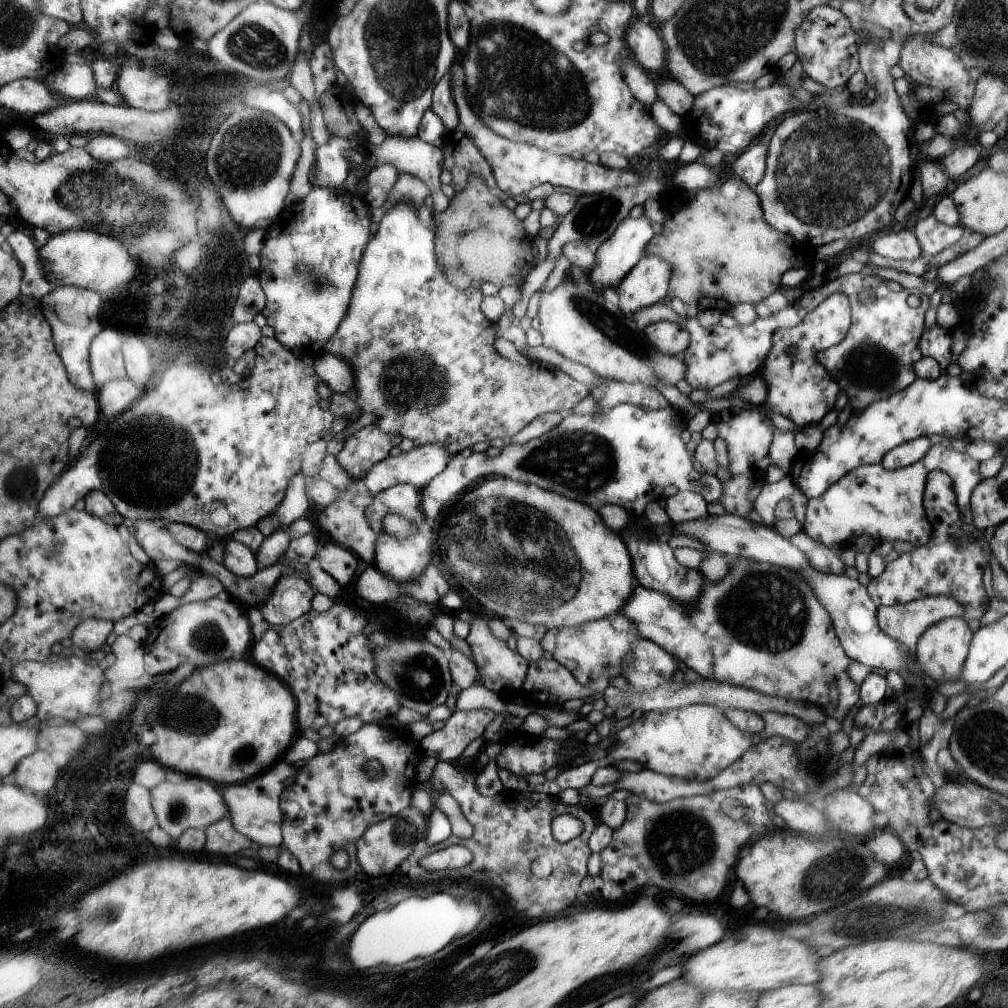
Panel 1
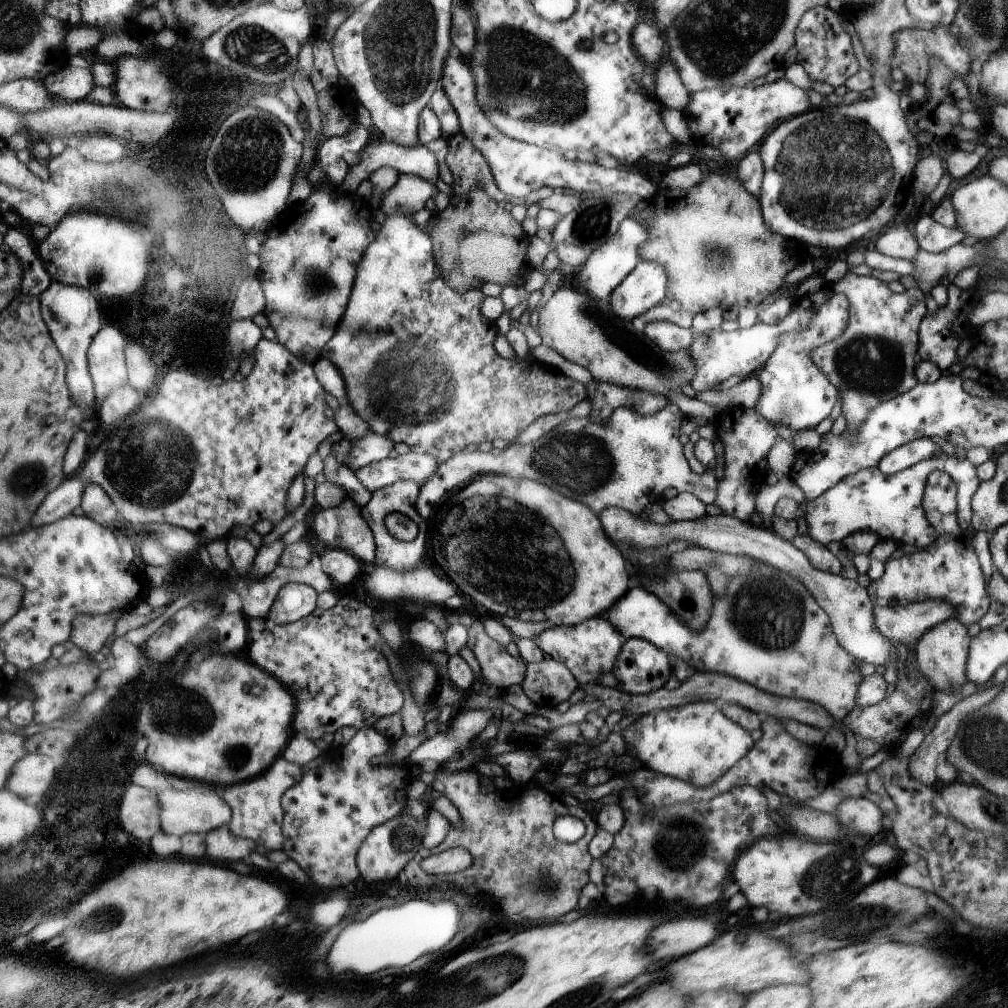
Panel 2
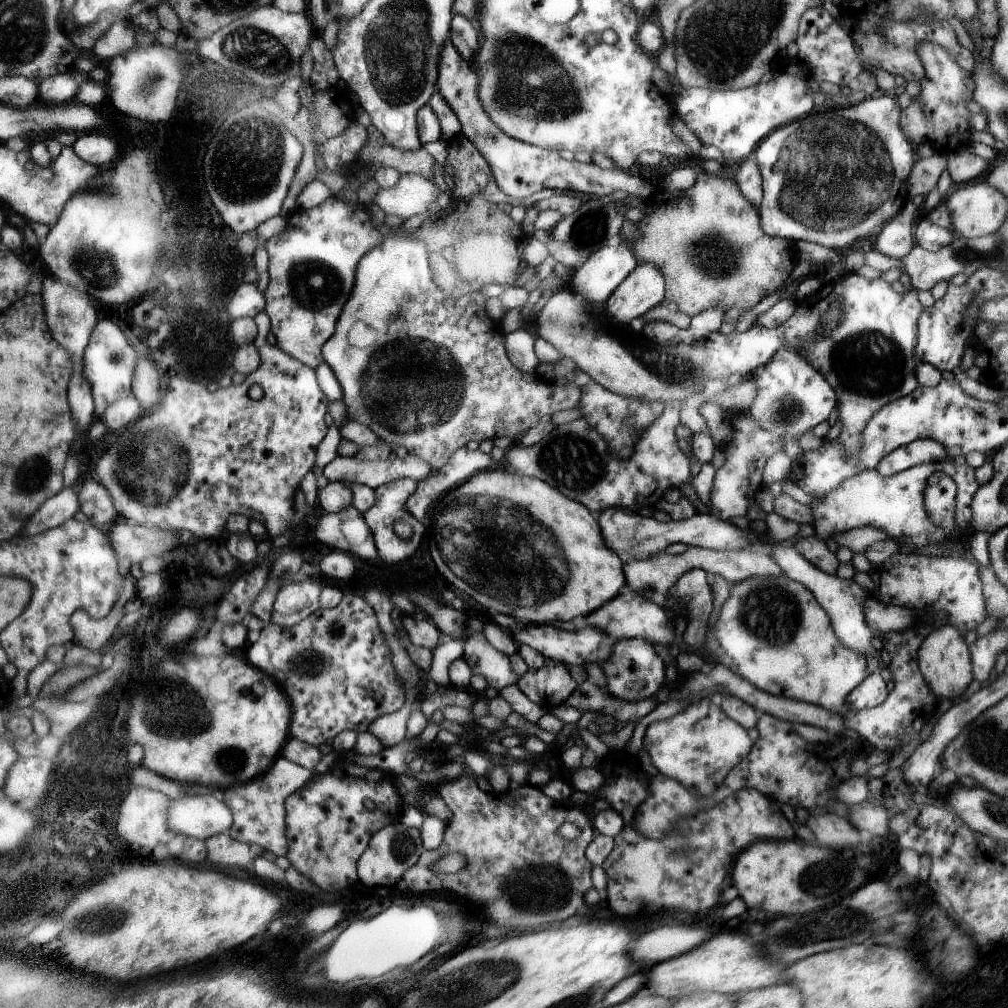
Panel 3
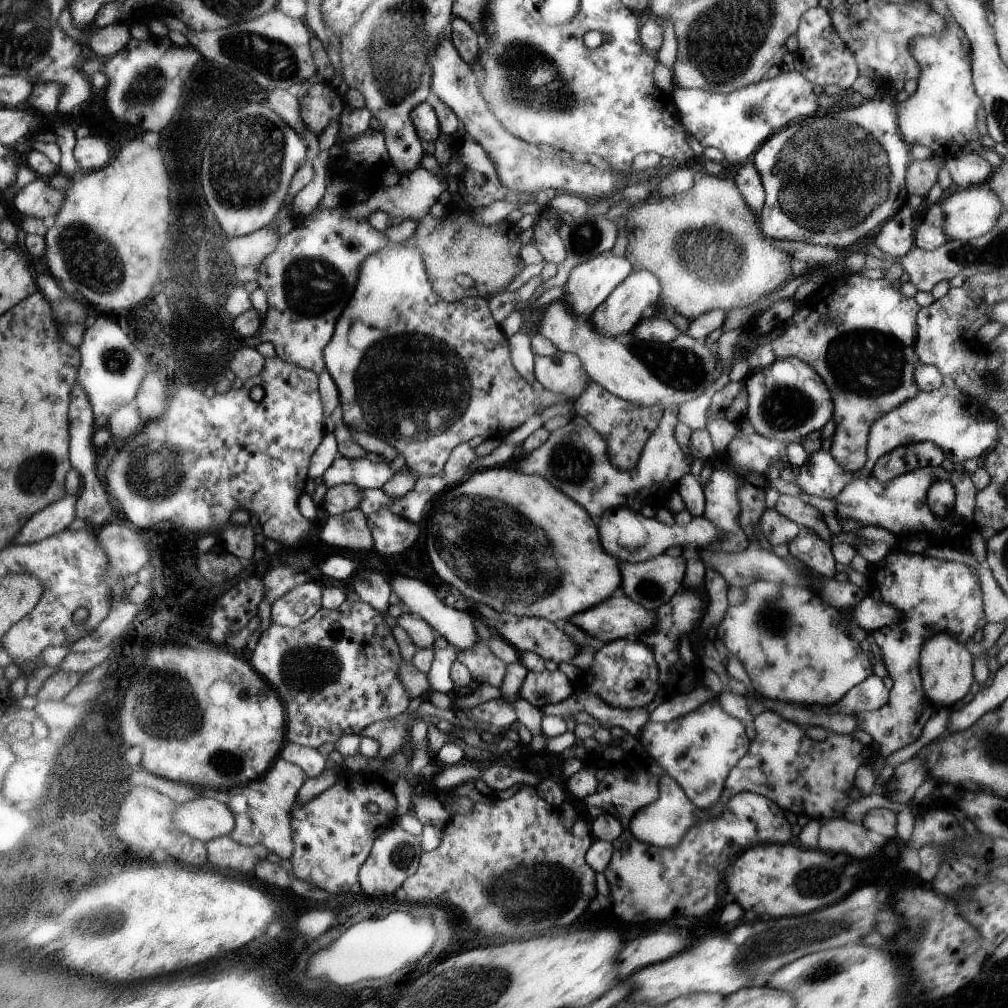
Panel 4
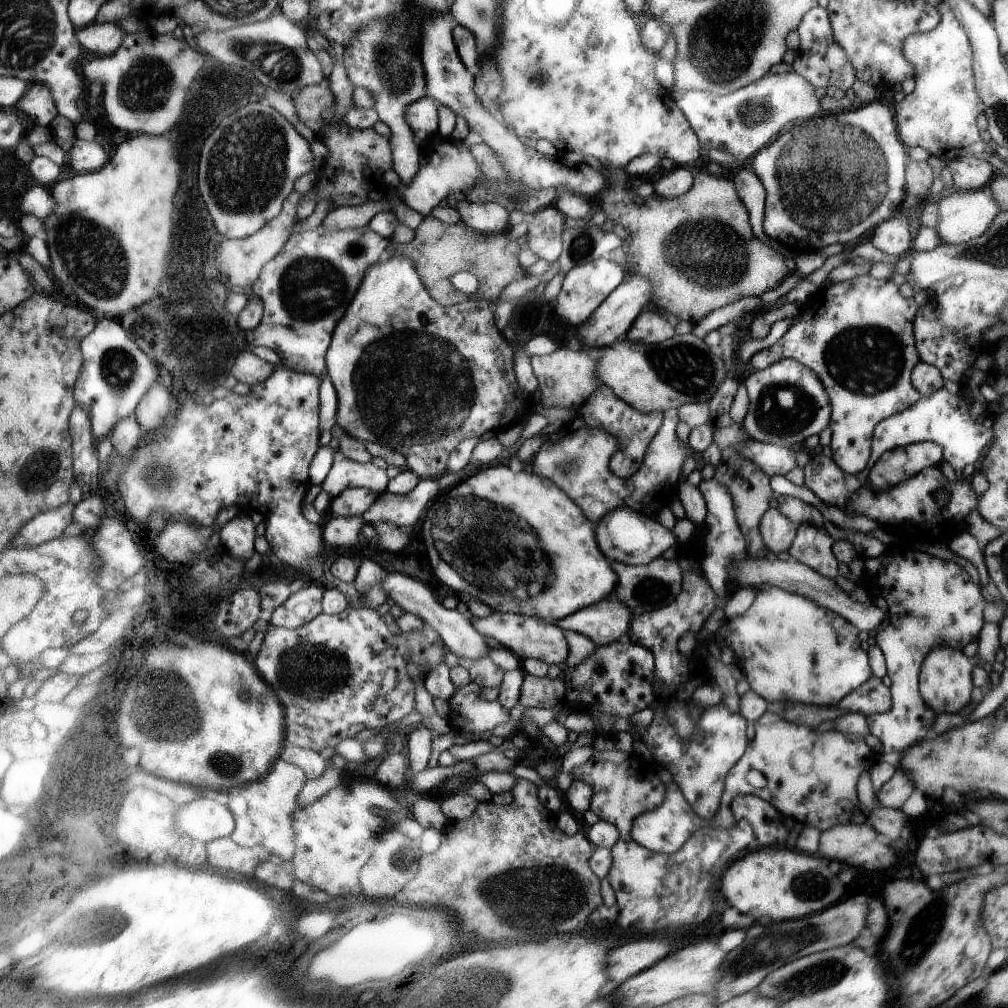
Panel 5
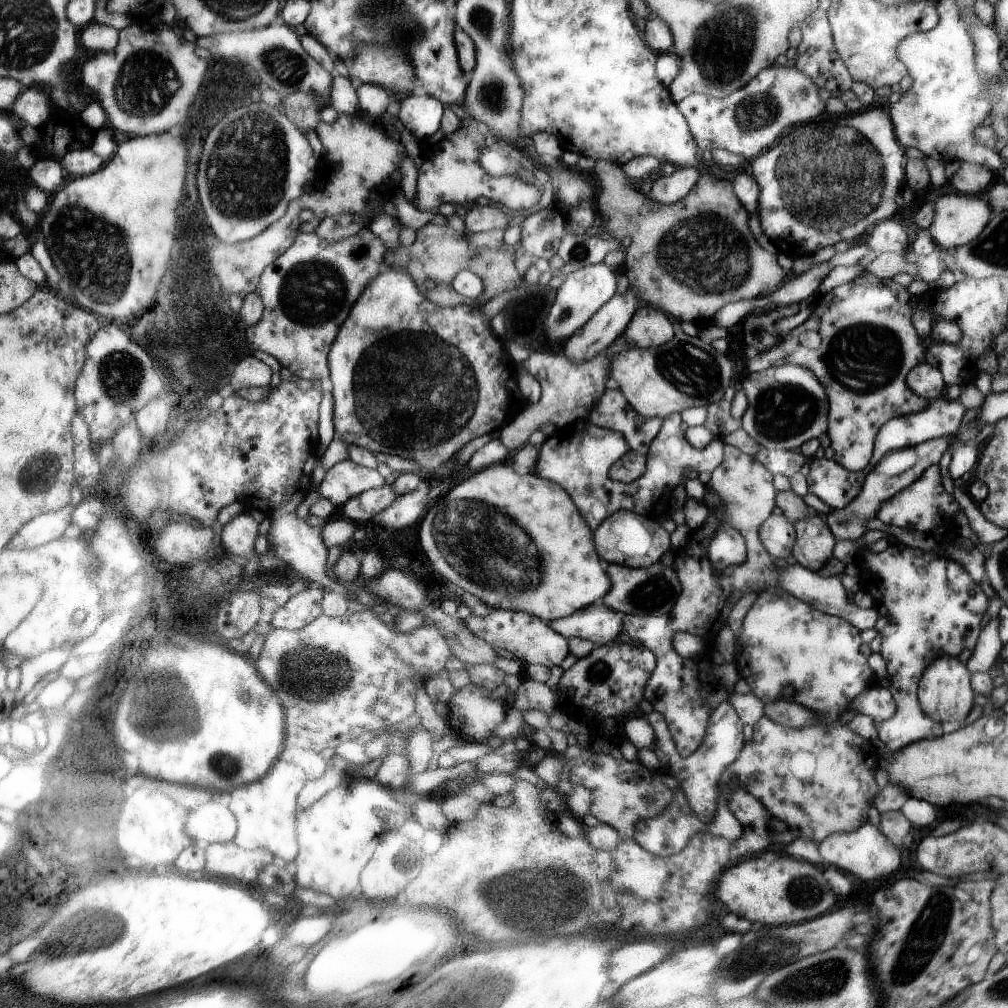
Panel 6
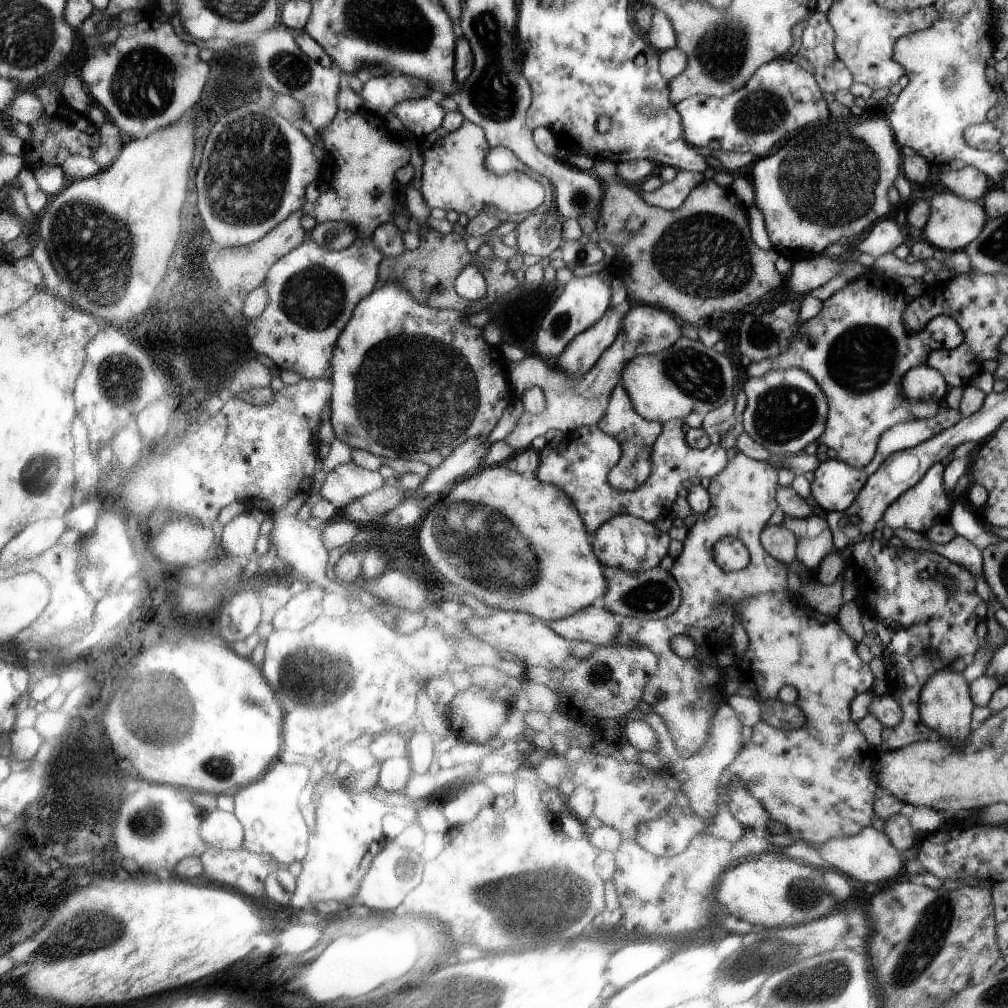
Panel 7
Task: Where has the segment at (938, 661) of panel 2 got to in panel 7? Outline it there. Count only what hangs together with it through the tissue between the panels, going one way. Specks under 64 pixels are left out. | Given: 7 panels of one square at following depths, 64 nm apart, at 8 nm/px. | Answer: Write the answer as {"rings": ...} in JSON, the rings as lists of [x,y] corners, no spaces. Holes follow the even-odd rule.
{"rings":[[[943,666],[939,670],[935,670],[927,682],[923,684],[921,692],[919,692],[919,714],[921,720],[939,732],[939,736],[943,738],[951,738],[955,742],[959,742],[967,732],[969,732],[969,714],[973,710],[975,702],[971,702],[969,696],[969,682],[963,676],[963,672],[955,672],[949,666]]]}

